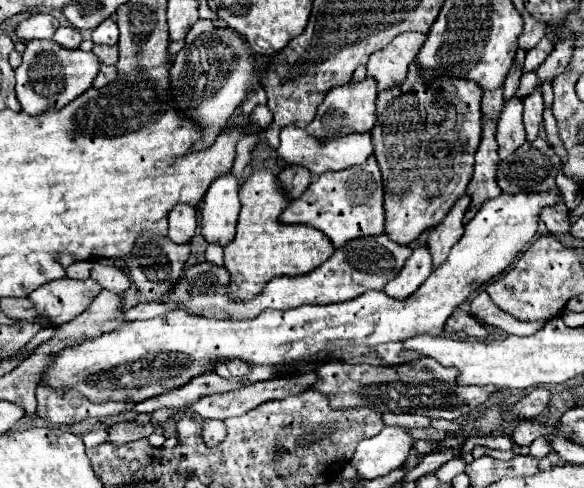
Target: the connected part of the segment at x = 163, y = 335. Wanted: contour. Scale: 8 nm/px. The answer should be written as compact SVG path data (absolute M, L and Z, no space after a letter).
M554 192L500 194L498 198L486 200L478 214L466 224L466 230L450 250L448 260L434 268L428 280L406 300L394 300L384 292L370 290L346 304L306 306L284 312L266 310L256 318L242 322L198 318L174 310L144 322L126 322L114 332L106 332L50 354L48 368L40 382L50 390L78 390L90 402L122 402L130 398L138 404L172 388L180 388L196 376L214 372L216 364L228 360L240 360L248 366L276 366L334 348L402 342L424 332L440 336L444 322L454 308L458 308L476 288L512 264L524 244L536 234L540 210L556 200L558 196Z

